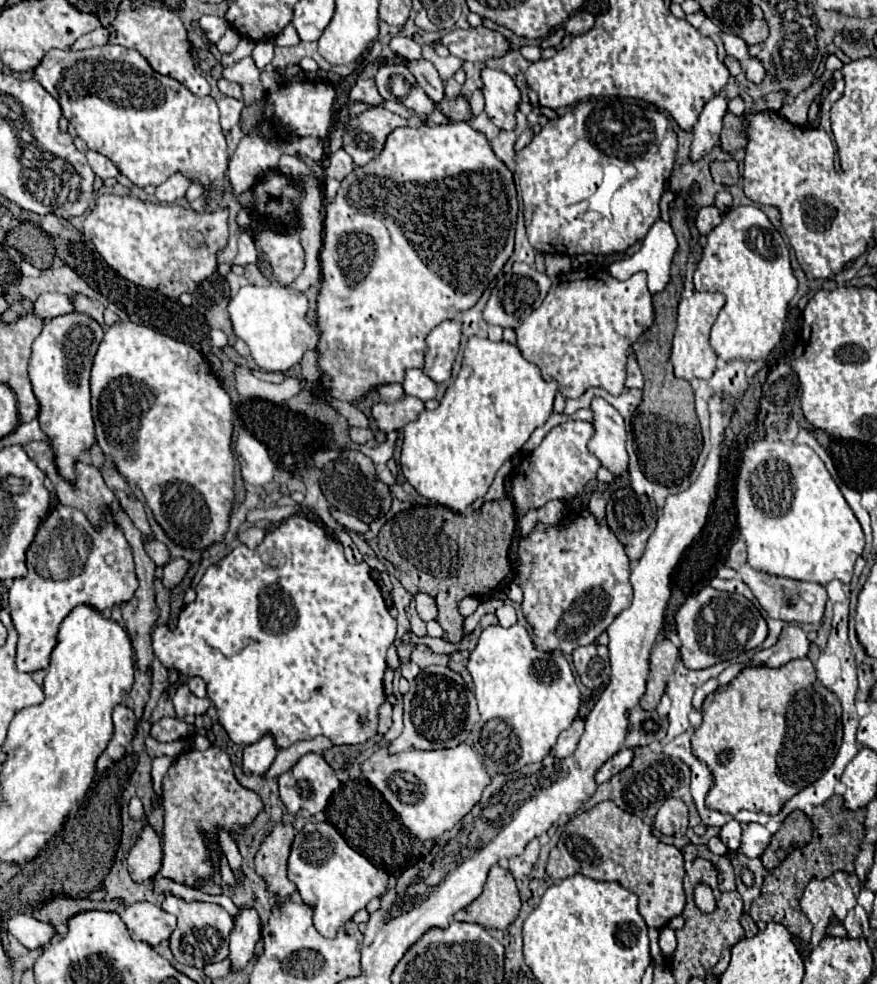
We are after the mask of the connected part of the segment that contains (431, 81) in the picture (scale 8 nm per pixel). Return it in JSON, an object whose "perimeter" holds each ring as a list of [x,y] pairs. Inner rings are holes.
{"perimeter":[[[418,60],[418,62],[406,62],[406,66],[410,68],[410,72],[416,76],[418,84],[422,86],[422,90],[428,94],[428,98],[432,102],[442,102],[444,98],[444,84],[436,72],[436,68],[428,62],[428,60]]]}

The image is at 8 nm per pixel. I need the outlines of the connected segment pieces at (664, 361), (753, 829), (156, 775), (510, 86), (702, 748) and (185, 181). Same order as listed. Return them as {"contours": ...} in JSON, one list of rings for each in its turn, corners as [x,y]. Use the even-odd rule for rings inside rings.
{"contours":[[[[672,272],[670,284],[662,292],[652,296],[652,304],[654,304],[654,324],[652,324],[652,328],[648,328],[634,342],[634,354],[636,354],[636,360],[638,360],[638,364],[642,368],[642,374],[644,374],[642,404],[640,404],[640,394],[636,394],[636,392],[628,390],[628,392],[614,397],[600,387],[586,390],[580,398],[566,398],[566,410],[564,410],[566,416],[572,416],[580,408],[588,408],[590,400],[594,396],[602,396],[624,416],[627,430],[626,449],[629,456],[628,474],[630,484],[636,492],[644,492],[644,494],[656,492],[656,484],[652,484],[652,482],[658,482],[658,484],[664,484],[664,486],[680,484],[692,472],[692,468],[694,468],[694,480],[696,480],[696,476],[698,476],[698,472],[704,464],[706,450],[708,450],[708,444],[704,440],[704,434],[700,432],[698,418],[696,418],[696,412],[694,412],[694,392],[690,388],[690,382],[676,380],[676,376],[672,372],[670,358],[668,358],[670,344],[672,344],[672,334],[674,334],[674,328],[676,328],[676,306],[680,302],[680,290],[682,290],[682,274]],[[648,350],[650,350],[650,356],[648,356]],[[636,408],[638,408],[638,412],[634,414]],[[634,438],[636,438],[636,444],[638,444],[638,452],[635,450]]],[[[746,824],[742,832],[740,852],[746,854],[748,858],[758,858],[766,850],[768,842],[770,842],[770,832],[762,824]]],[[[160,756],[160,758],[156,758],[156,760],[152,762],[152,784],[154,784],[156,796],[160,796],[162,778],[164,778],[164,774],[168,772],[168,768],[170,768],[172,762],[174,762],[174,758],[170,758],[170,756]]],[[[484,68],[480,78],[488,116],[500,130],[512,130],[516,124],[514,112],[518,110],[520,102],[520,90],[516,88],[514,80],[508,74],[492,68]]],[[[808,658],[790,660],[780,668],[744,668],[728,686],[720,686],[704,700],[702,712],[704,720],[692,736],[692,752],[712,768],[716,780],[706,796],[706,804],[728,814],[740,810],[778,814],[794,794],[818,780],[818,776],[830,768],[838,754],[838,744],[842,744],[840,700],[820,684],[816,668]]],[[[176,172],[172,174],[166,182],[162,182],[158,188],[156,188],[156,198],[158,202],[168,202],[168,204],[174,204],[178,200],[184,198],[188,186],[192,184],[192,180],[182,174],[182,172]]]]}

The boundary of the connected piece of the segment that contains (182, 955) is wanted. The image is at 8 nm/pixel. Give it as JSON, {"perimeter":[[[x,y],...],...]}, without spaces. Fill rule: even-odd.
{"perimeter":[[[166,896],[162,902],[162,910],[170,912],[178,918],[178,926],[170,936],[170,950],[180,964],[188,964],[194,968],[204,968],[208,964],[220,962],[228,956],[228,934],[232,928],[232,916],[220,908],[218,904],[208,902],[184,902],[176,896]],[[202,944],[204,944],[204,966],[202,966]]]}

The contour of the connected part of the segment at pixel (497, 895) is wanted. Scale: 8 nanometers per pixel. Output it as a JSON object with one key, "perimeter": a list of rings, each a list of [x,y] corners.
{"perimeter":[[[498,864],[490,868],[482,894],[454,914],[460,922],[476,922],[484,928],[506,930],[520,912],[520,896],[512,874]]]}

